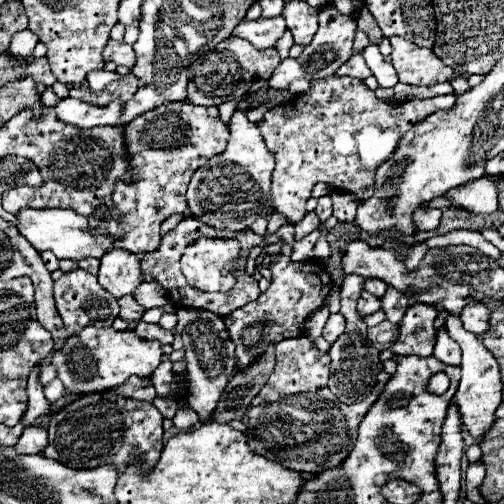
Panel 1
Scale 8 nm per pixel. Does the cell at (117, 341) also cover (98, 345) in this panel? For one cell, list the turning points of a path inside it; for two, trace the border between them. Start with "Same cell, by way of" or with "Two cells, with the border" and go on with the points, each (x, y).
Same cell, by way of (107, 345)

